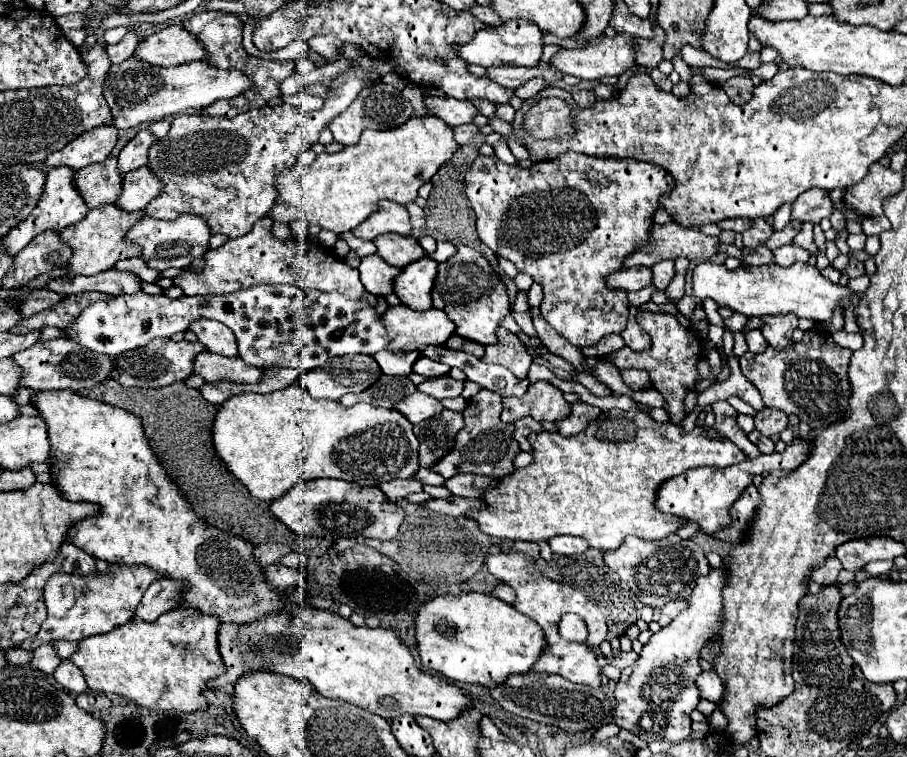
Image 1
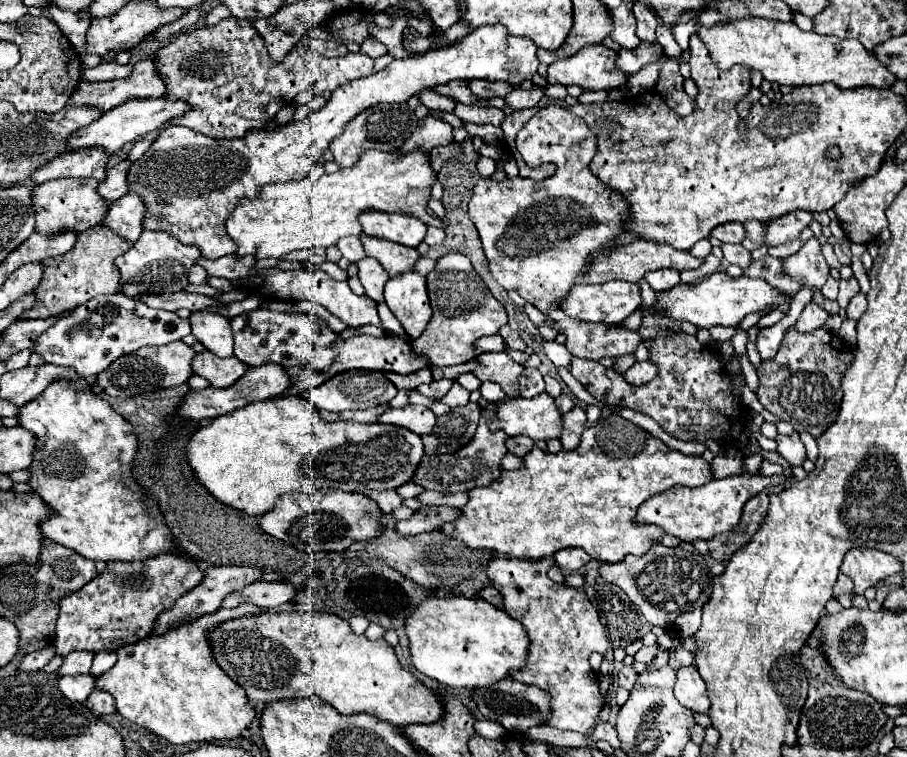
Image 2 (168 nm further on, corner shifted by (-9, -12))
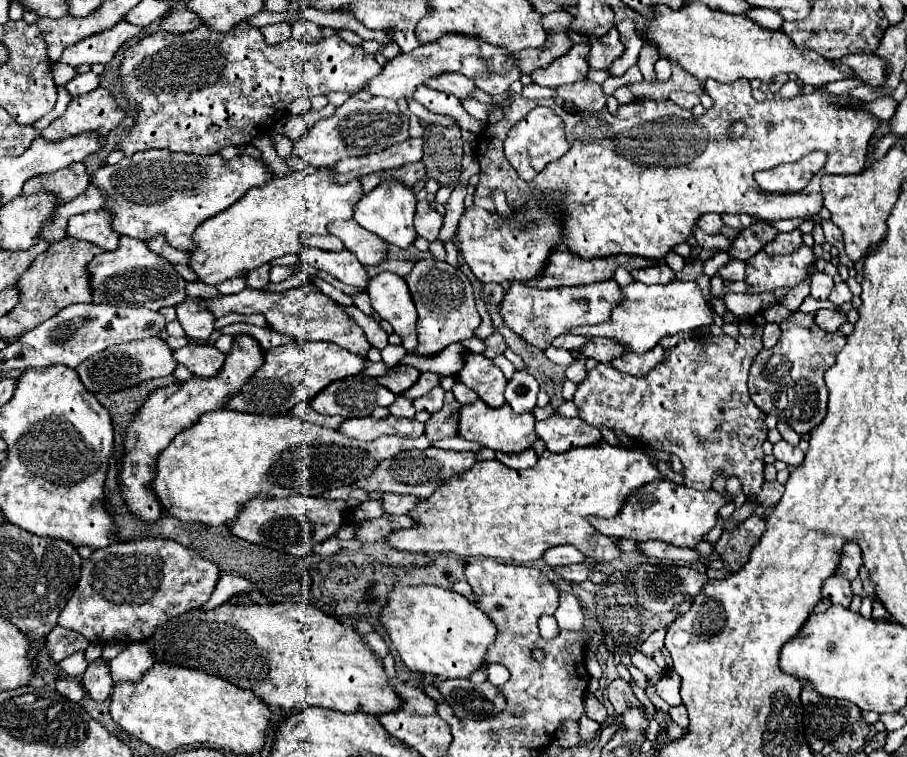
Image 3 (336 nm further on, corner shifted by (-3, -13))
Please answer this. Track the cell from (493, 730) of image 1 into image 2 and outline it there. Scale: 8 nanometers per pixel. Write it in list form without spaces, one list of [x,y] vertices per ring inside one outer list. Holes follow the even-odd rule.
[[[476,720],[476,722],[474,722],[474,730],[476,730],[480,736],[490,738],[490,740],[498,740],[498,738],[502,738],[502,734],[506,732],[500,724],[490,722],[490,720]]]

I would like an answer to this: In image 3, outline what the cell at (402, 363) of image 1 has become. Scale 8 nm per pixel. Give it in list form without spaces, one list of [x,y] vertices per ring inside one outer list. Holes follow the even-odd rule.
[[[408,367],[408,369],[404,369],[404,373],[390,373],[386,377],[378,377],[378,381],[384,387],[388,387],[392,393],[400,395],[406,389],[410,389],[418,381],[418,377],[420,377],[420,371],[414,367]]]

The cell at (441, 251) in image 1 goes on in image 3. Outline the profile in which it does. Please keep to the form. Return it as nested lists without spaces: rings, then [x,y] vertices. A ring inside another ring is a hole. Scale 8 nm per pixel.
[[[406,259],[384,260],[382,263],[376,265],[376,267],[366,267],[366,270],[371,278],[384,271],[392,271],[392,273],[404,277],[404,273],[410,273],[412,267],[414,267],[414,261],[406,261]]]

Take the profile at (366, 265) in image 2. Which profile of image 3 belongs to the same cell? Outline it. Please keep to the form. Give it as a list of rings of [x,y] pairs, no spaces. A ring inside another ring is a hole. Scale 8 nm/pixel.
[[[304,247],[300,251],[300,259],[304,263],[308,263],[310,267],[326,271],[332,277],[336,277],[338,281],[348,283],[364,293],[368,289],[370,275],[368,275],[366,267],[360,265],[360,261],[356,261],[356,255],[352,255],[348,249],[330,253],[330,251],[322,251],[322,249],[314,249],[314,247]]]

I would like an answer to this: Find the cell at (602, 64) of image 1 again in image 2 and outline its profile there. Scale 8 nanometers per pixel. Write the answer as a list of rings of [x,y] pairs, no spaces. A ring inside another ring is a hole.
[[[602,44],[582,48],[582,52],[548,66],[548,84],[576,84],[590,90],[614,90],[626,84],[626,74],[616,68],[618,54]]]

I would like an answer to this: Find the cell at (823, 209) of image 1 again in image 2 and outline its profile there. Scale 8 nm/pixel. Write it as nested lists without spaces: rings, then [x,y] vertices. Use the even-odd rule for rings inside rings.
[[[794,210],[786,216],[780,216],[778,220],[768,220],[766,226],[766,236],[764,244],[766,246],[778,246],[784,242],[790,242],[800,236],[800,232],[810,224],[812,214],[804,210]]]

